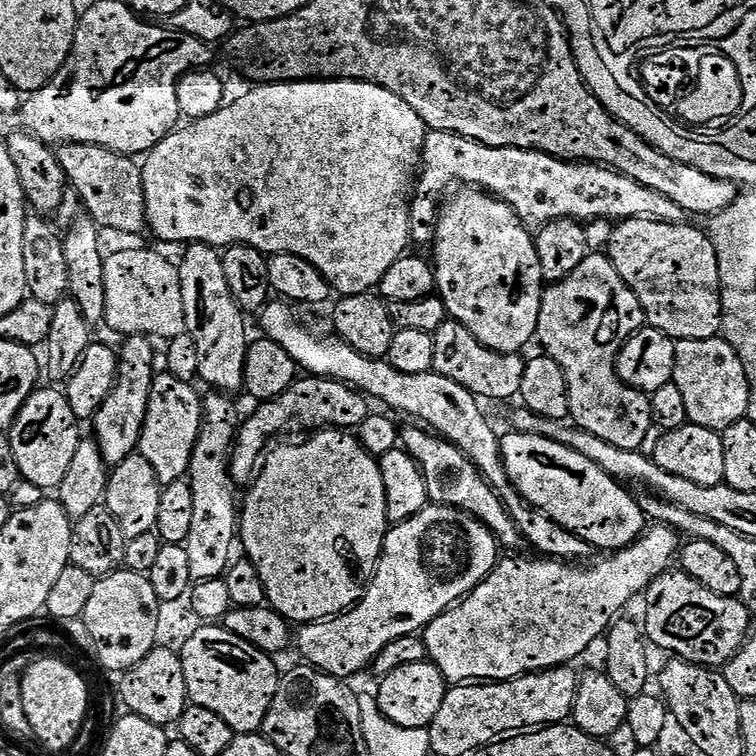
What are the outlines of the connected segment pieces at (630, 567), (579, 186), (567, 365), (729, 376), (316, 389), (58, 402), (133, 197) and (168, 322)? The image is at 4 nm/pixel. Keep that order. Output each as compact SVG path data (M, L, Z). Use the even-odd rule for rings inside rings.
M652 526L645 531L636 543L628 548L621 548L615 554L608 554L605 560L592 564L589 568L575 568L577 565L572 562L565 562L555 558L535 558L536 560L504 560L480 585L473 587L468 595L459 604L453 604L441 616L434 618L428 627L423 629L422 639L424 641L427 659L435 664L440 673L444 675L445 681L459 686L465 682L503 682L514 680L530 672L543 672L546 668L568 666L576 660L596 639L603 637L608 629L612 627L612 621L617 619L618 614L632 599L639 597L663 572L673 567L678 556L678 533L673 528L663 526Z
M425 131L424 149L420 152L422 167L418 172L418 179L414 184L414 191L408 210L410 236L413 241L427 245L434 236L434 224L442 197L459 182L464 186L489 192L497 200L506 202L516 212L517 218L523 222L525 228L538 230L543 224L551 220L561 220L569 216L571 220L587 222L589 220L657 220L667 224L685 223L686 213L670 198L662 198L650 186L642 186L632 178L626 178L621 172L614 172L601 164L589 164L574 160L559 160L545 152L534 152L530 148L487 148L477 140L459 136L453 132Z
M589 254L578 266L578 270L574 270L564 280L557 280L551 286L545 287L544 295L540 297L540 313L538 314L538 322L536 323L535 339L540 340L543 355L554 358L554 362L558 362L558 366L562 366L562 374L566 378L566 386L568 387L568 410L571 419L574 421L575 427L584 429L585 432L594 434L598 438L602 438L602 442L610 442L610 446L621 448L622 450L630 450L635 452L643 449L644 443L648 440L648 432L653 431L652 419L650 418L650 402L645 393L640 392L637 388L631 388L629 384L624 384L622 378L618 378L616 373L616 356L620 352L620 347L637 332L639 328L645 327L644 311L638 302L638 298L634 294L634 290L630 290L630 286L626 286L626 282L618 274L618 270L612 265L612 261L604 254Z
M720 336L705 340L677 340L672 383L678 386L686 402L688 423L706 426L721 434L734 426L734 422L747 417L748 403L754 394L740 356Z
M327 378L297 379L296 383L287 392L280 395L277 400L261 403L257 407L260 409L245 424L243 421L239 425L236 443L230 452L230 471L233 477L237 481L244 479L247 481L257 471L266 449L273 443L271 440L279 432L286 431L292 423L296 423L300 428L308 428L307 430L359 429L360 423L370 415L370 408L368 408L367 403L369 404L369 401L363 392L342 383L340 380L329 380Z
M52 386L37 387L20 407L11 428L6 432L21 477L43 490L59 489L74 458L76 445L82 439L81 433L76 433L78 421L74 410L70 410L67 395L55 390Z
M61 144L55 149L56 160L62 166L67 183L76 187L76 192L80 195L80 200L84 203L83 211L91 216L92 221L101 229L113 228L116 232L144 232L146 228L146 221L144 219L144 183L140 177L142 168L133 157L124 156L121 152L111 152L109 148L103 148L97 144Z
M128 248L111 252L103 266L106 302L104 323L125 336L146 335L169 340L185 335L179 267L152 250Z

